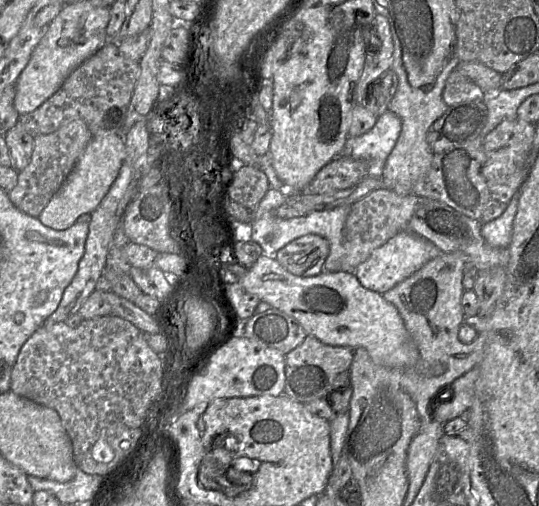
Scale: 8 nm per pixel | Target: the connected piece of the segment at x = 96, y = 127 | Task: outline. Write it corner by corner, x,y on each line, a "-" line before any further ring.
108,41
94,55
86,59
65,79
61,87
34,111
19,116
19,123
33,138
38,135
50,134
64,124
80,119
88,126
92,136
99,133
120,133
127,116
128,107
136,83
140,76
140,63
126,58
118,48
118,43

